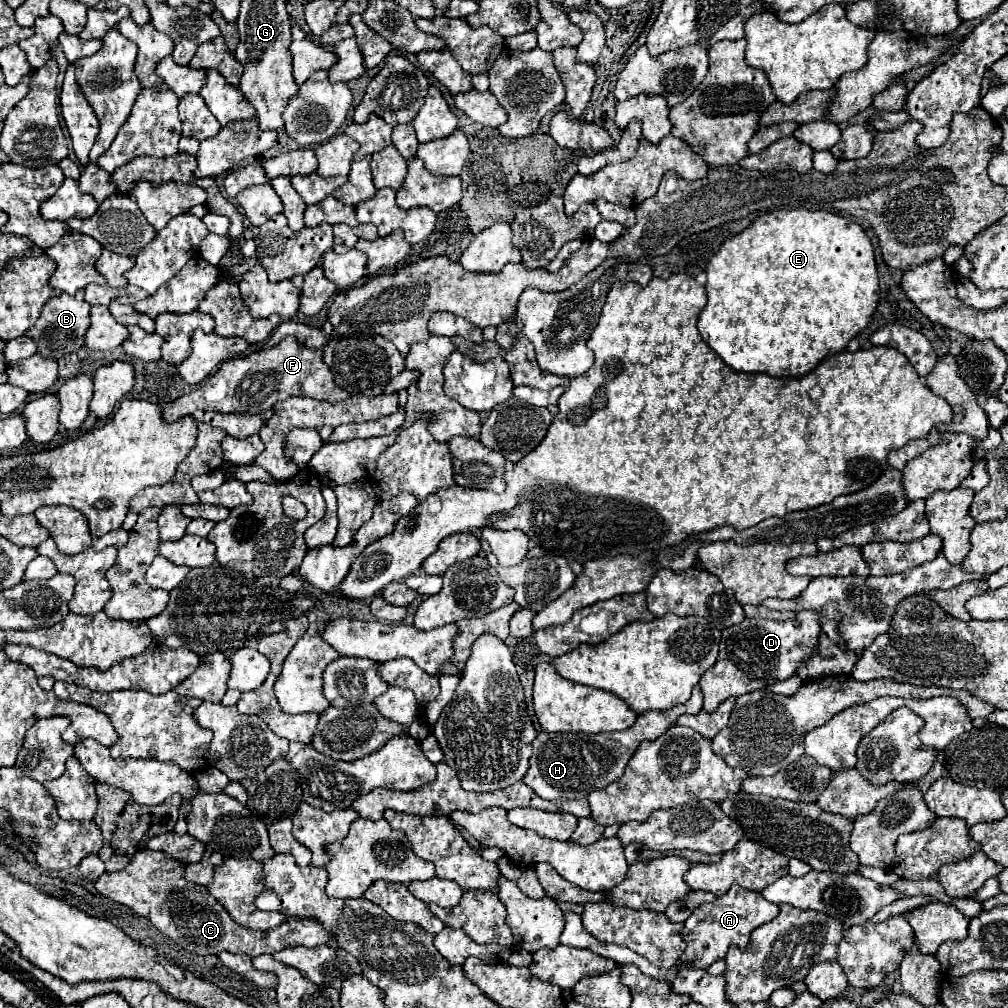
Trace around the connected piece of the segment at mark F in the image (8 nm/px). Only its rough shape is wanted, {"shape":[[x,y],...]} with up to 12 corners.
{"shape":[[294,336],[230,358],[164,418],[344,400],[324,352]]}

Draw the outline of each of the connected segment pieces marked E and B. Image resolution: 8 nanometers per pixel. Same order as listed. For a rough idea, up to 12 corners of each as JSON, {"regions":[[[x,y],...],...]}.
{"regions":[[[758,216],[706,266],[736,372],[806,376],[880,302],[862,226]],[[84,290],[50,298],[26,332],[44,358],[78,352],[90,328]]]}

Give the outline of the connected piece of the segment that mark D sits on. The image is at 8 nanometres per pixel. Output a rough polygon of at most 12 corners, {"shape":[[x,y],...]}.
{"shape":[[820,614],[742,620],[700,678],[704,710],[796,674]]}

